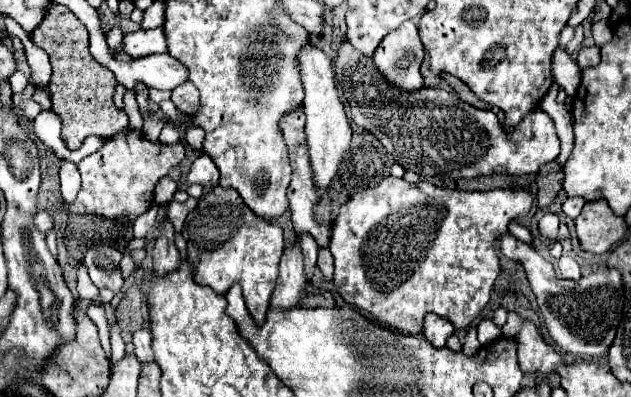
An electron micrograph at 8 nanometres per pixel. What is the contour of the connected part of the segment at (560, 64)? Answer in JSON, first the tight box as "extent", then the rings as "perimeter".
{"extent":[553,48,581,96],"perimeter":[[[565,48],[555,50],[555,54],[553,54],[553,78],[569,96],[573,96],[577,92],[579,78],[581,78],[579,70],[581,68],[571,58],[567,58]]]}

